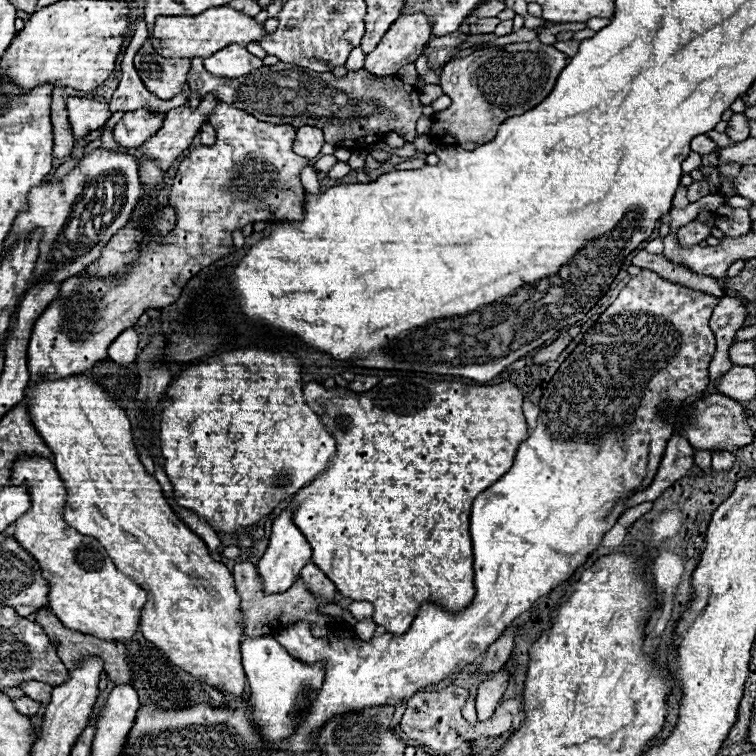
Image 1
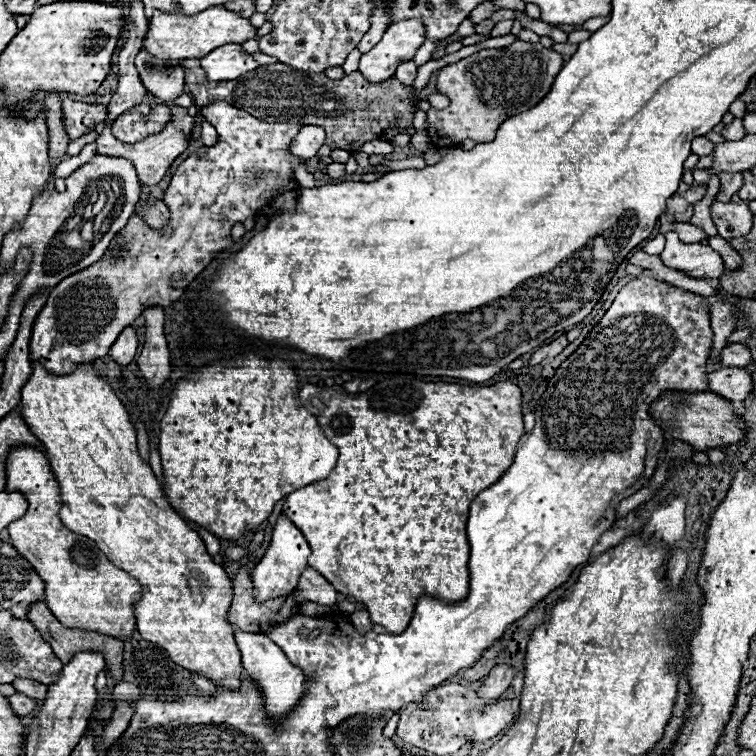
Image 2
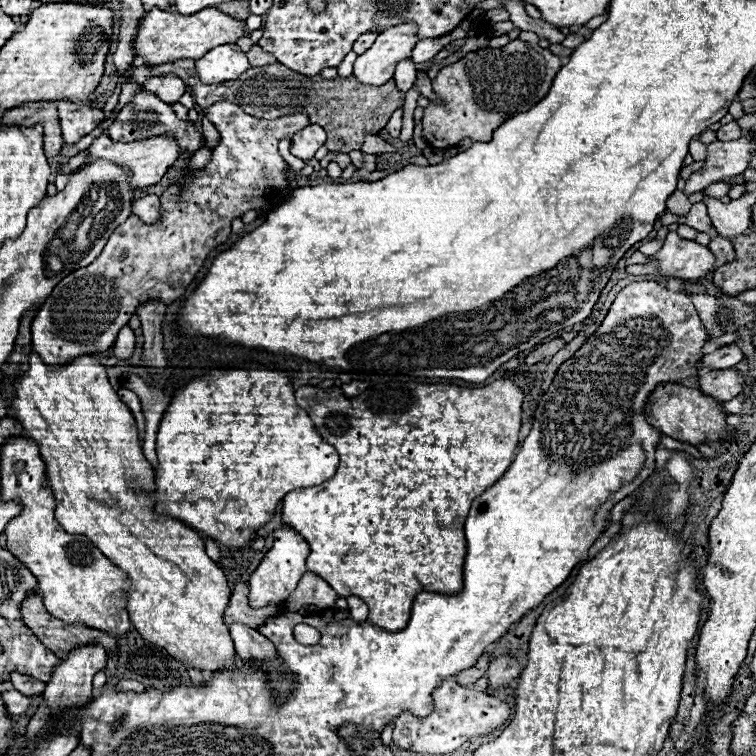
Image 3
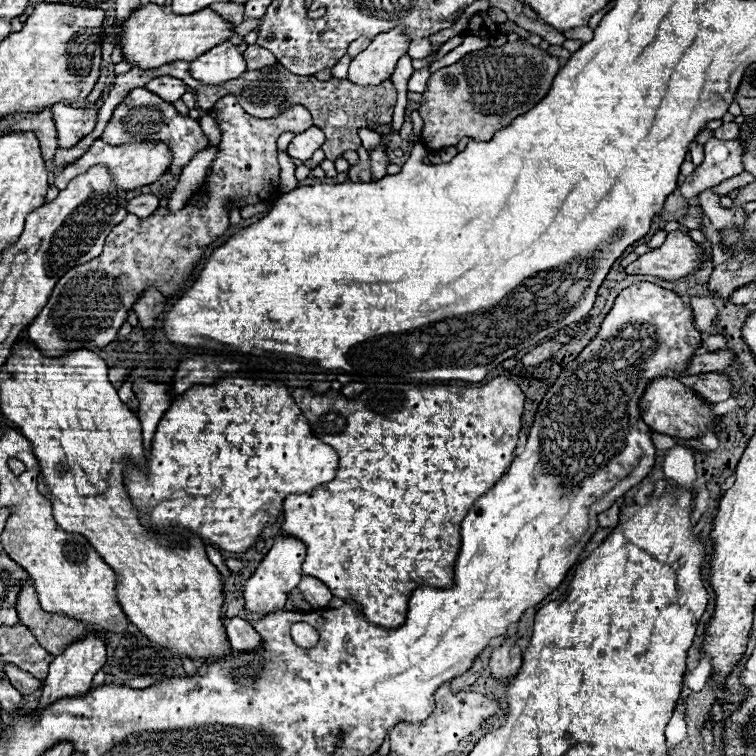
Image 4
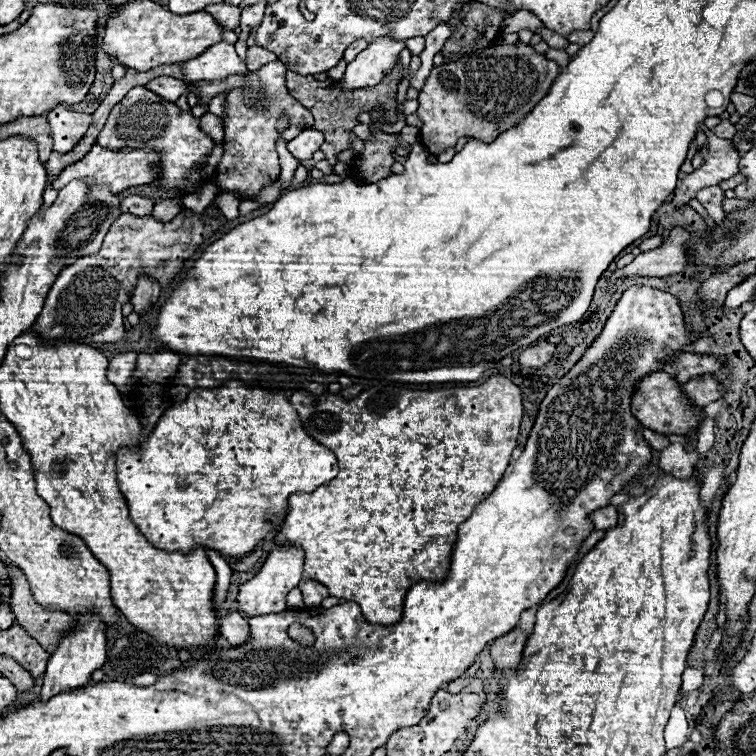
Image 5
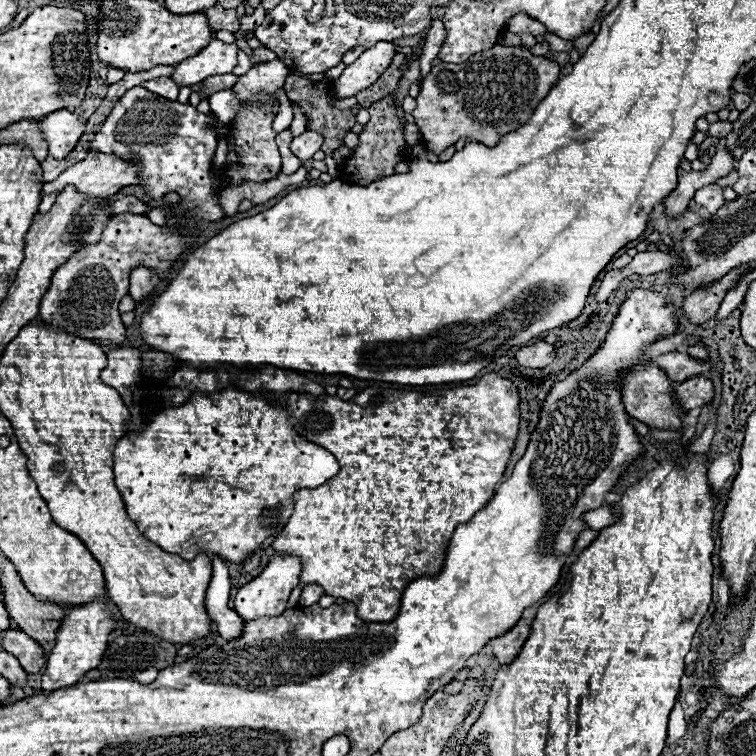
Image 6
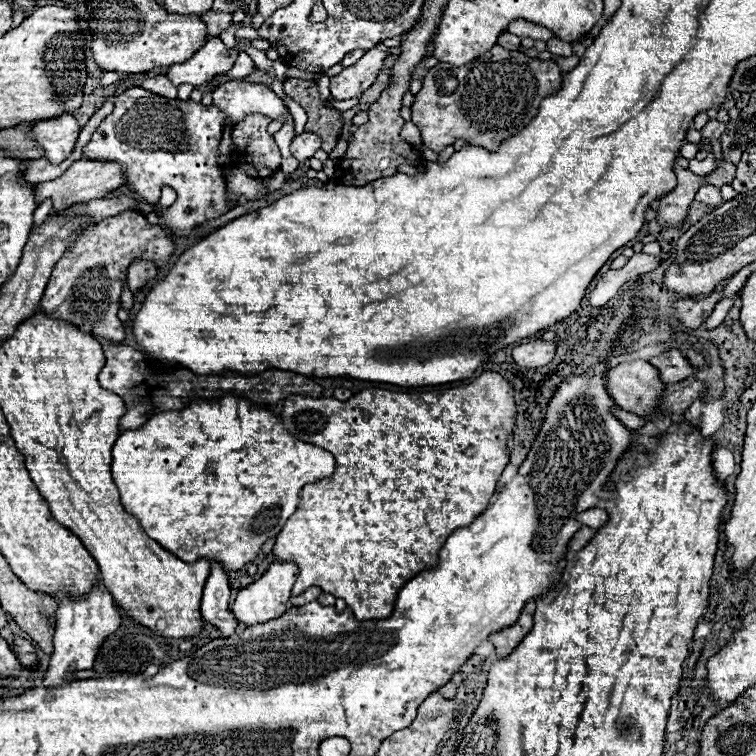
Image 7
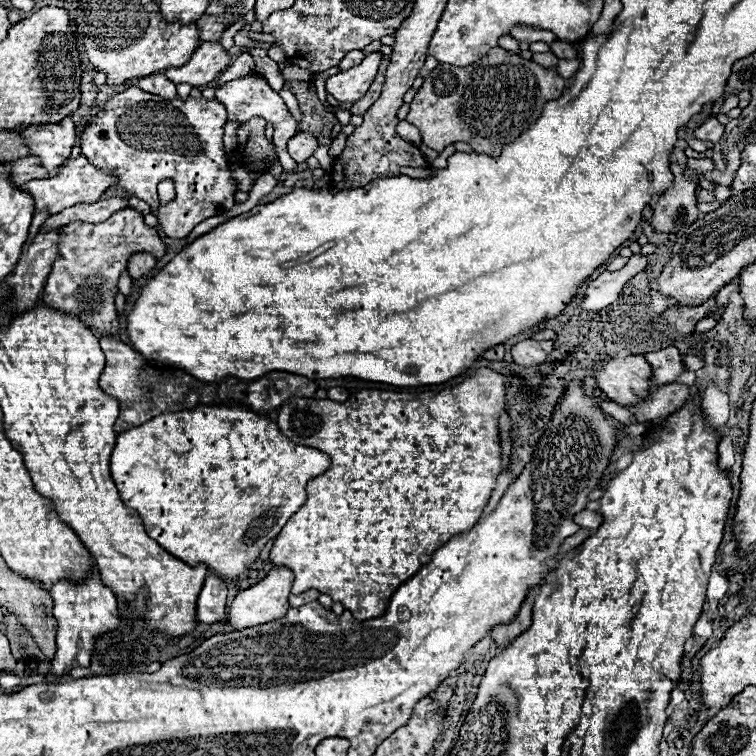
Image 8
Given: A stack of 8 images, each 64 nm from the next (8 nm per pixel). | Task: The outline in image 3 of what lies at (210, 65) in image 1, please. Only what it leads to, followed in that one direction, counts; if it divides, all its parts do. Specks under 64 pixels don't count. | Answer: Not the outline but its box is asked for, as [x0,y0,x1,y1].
[196,44,250,84]

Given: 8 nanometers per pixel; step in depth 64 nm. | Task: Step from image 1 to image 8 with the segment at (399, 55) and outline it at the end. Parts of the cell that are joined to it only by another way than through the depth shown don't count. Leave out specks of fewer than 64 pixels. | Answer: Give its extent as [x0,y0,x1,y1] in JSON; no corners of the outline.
[326,52,382,102]

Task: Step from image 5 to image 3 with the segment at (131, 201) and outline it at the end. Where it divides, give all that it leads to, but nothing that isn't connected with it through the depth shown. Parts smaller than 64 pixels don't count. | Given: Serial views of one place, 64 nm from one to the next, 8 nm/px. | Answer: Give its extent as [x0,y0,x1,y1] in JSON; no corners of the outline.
[132,194,162,224]

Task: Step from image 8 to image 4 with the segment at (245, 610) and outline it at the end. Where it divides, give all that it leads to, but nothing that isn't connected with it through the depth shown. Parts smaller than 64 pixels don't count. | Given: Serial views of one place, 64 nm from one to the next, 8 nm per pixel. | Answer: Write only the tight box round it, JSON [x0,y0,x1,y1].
[244,534,306,612]

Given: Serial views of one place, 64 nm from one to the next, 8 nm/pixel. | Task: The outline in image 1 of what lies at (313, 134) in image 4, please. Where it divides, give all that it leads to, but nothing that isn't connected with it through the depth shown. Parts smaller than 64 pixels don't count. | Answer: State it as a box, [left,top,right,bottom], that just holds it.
[294,126,324,158]

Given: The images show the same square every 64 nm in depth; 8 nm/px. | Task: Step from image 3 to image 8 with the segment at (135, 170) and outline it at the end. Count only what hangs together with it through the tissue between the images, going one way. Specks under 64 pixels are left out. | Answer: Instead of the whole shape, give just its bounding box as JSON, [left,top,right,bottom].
[20,156,118,214]

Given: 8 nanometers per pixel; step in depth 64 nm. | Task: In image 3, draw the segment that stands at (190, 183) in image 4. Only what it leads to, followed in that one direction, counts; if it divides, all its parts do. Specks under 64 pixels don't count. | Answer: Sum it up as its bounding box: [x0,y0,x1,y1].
[190,148,210,170]

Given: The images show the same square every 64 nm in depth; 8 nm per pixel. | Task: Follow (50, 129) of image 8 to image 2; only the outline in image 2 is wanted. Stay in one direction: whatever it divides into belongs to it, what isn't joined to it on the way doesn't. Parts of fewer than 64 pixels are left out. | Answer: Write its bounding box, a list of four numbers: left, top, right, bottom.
[62,98,108,140]

